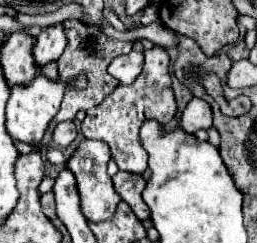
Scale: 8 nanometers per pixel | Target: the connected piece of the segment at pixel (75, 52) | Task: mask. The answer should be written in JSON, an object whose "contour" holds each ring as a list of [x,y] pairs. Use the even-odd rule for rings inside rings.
{"contour":[[[65,20],[63,22],[63,28],[65,28],[65,34],[67,34],[67,46],[61,54],[61,58],[57,60],[57,66],[59,66],[59,76],[63,82],[67,80],[73,80],[73,76],[85,72],[87,74],[87,88],[85,90],[67,90],[65,96],[63,96],[63,102],[61,102],[61,110],[57,112],[57,116],[53,118],[53,124],[51,124],[51,130],[55,124],[63,122],[63,120],[73,120],[75,114],[79,110],[89,110],[93,106],[97,106],[105,96],[107,96],[107,84],[119,84],[117,80],[113,80],[113,76],[107,74],[107,66],[109,62],[115,58],[115,56],[121,56],[121,54],[127,54],[131,52],[131,42],[119,42],[119,40],[109,40],[107,36],[103,36],[103,32],[99,28],[85,28],[85,24],[81,24],[79,20]]]}

